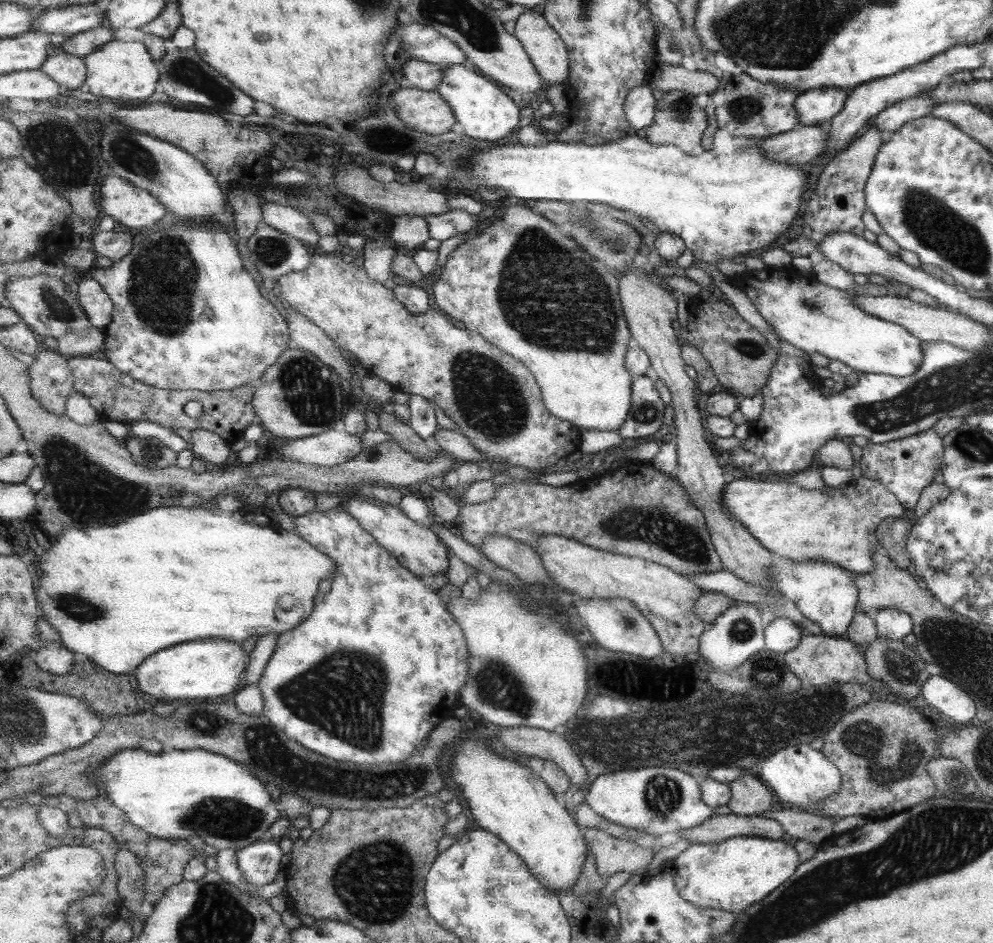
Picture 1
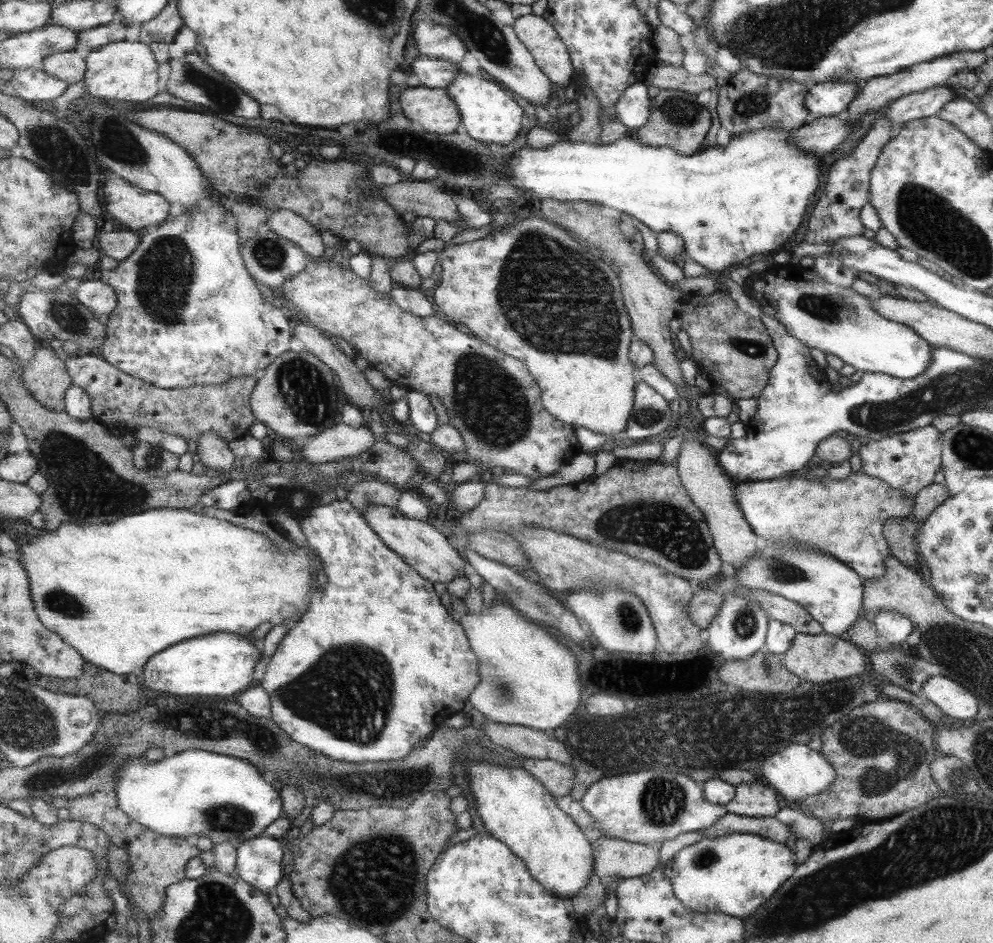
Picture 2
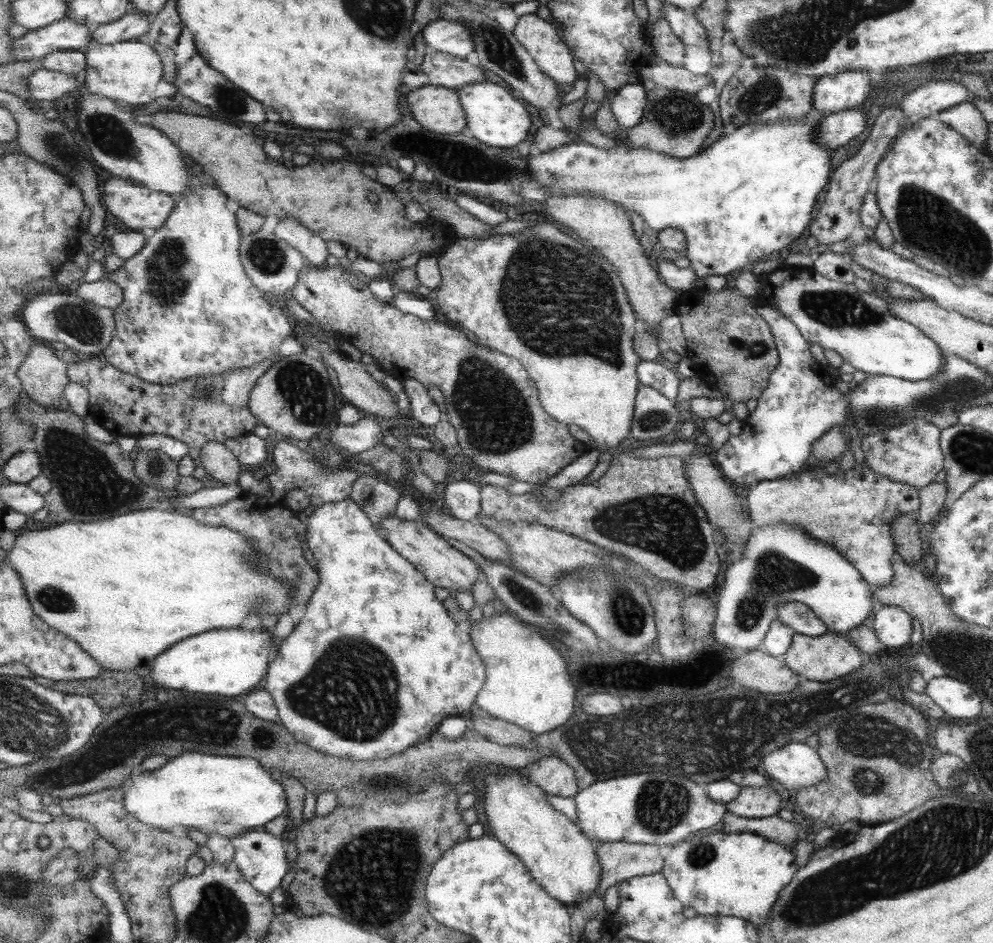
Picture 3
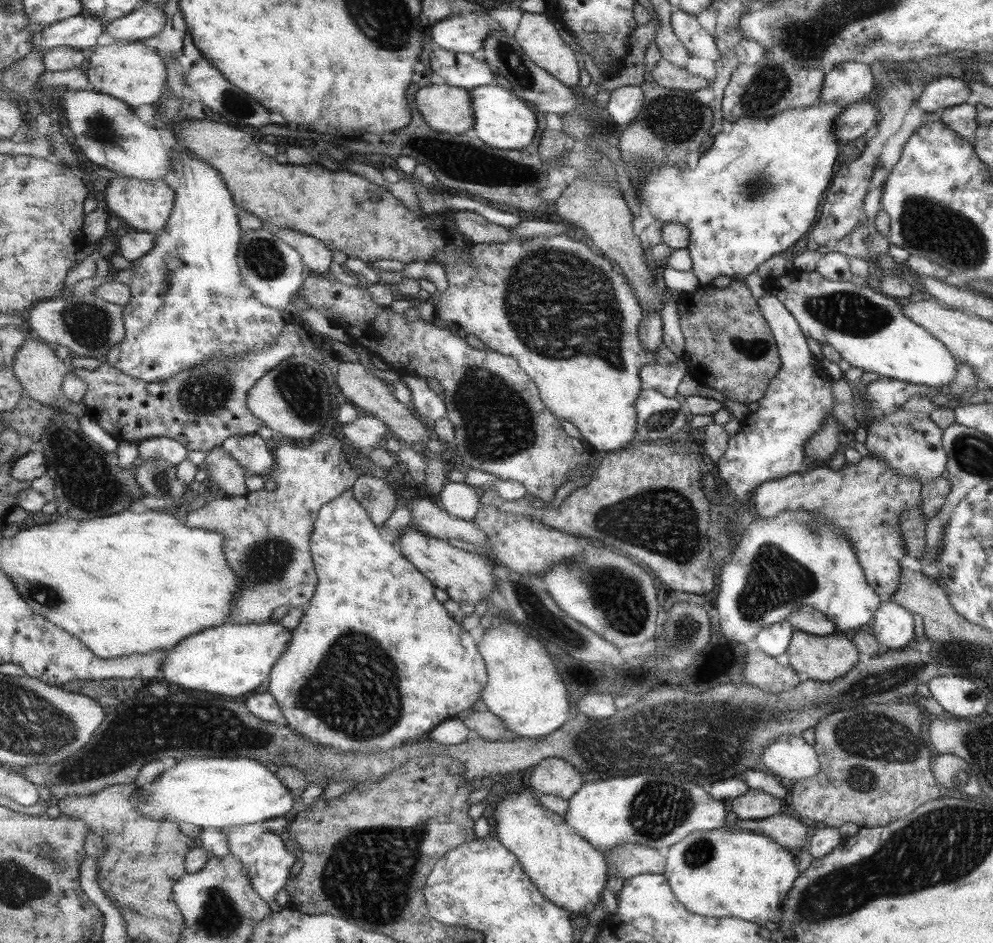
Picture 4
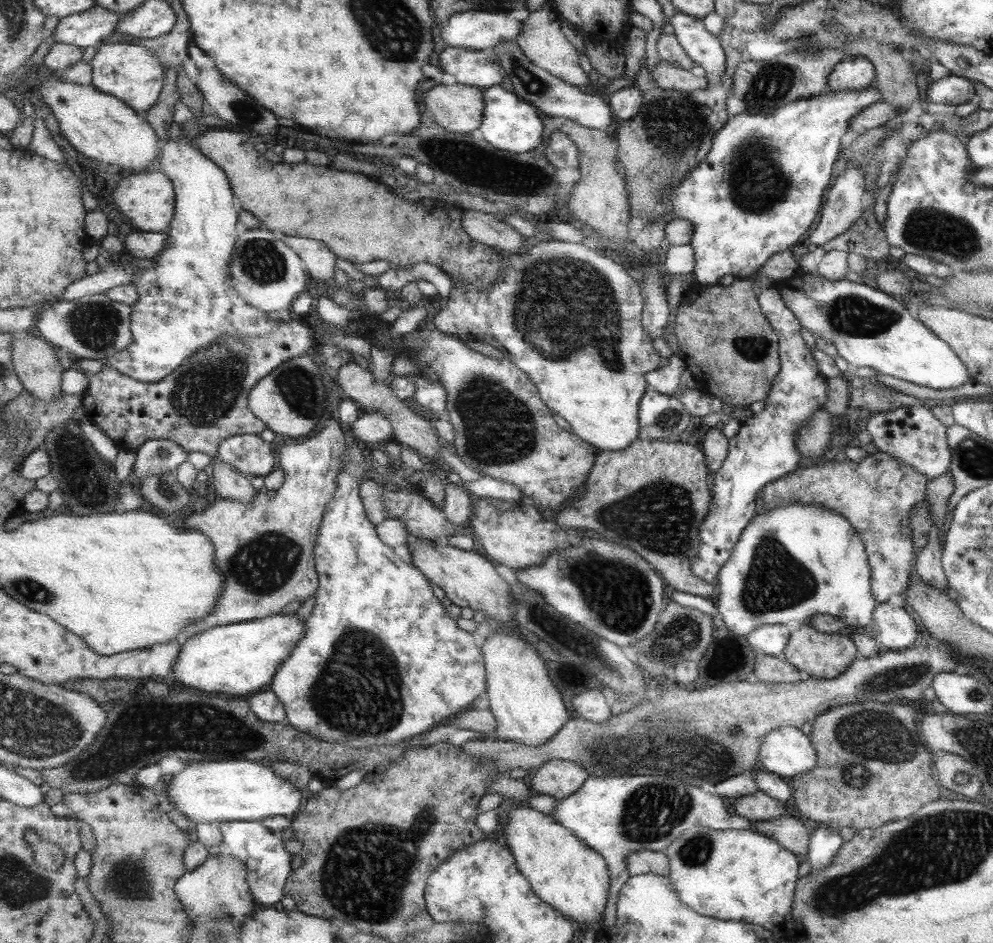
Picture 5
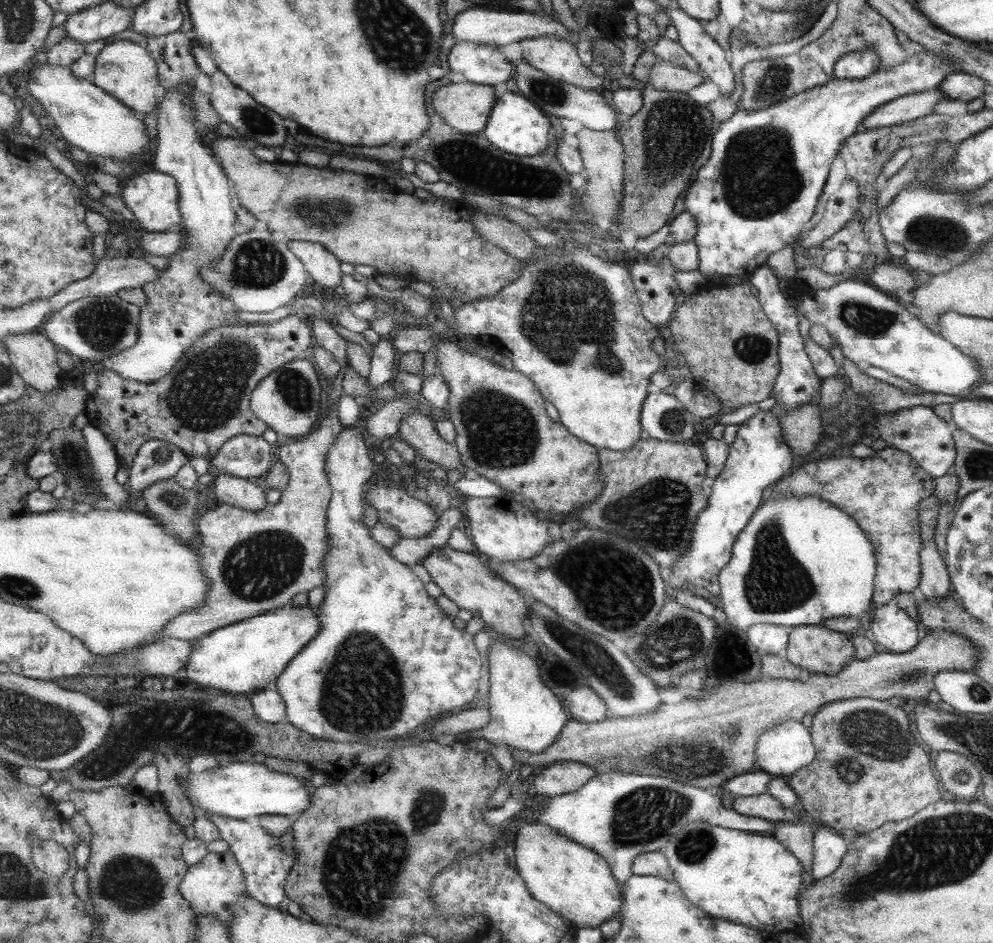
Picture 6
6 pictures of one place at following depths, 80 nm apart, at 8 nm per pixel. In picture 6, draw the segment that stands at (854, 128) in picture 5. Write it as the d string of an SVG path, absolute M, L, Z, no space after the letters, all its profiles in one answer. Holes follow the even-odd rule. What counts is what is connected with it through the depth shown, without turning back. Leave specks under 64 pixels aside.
M936 89L920 93L908 92L905 96L877 105L864 120L859 122L859 130L886 127L928 115L938 102L945 100L948 98L944 98Z

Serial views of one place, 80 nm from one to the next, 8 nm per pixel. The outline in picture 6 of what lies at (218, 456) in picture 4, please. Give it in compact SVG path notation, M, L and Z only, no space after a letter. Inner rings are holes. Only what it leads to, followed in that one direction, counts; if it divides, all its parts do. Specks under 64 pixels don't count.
M213 473L215 497L219 503L241 507L244 511L260 511L269 504L264 488L253 480L239 478L233 473Z

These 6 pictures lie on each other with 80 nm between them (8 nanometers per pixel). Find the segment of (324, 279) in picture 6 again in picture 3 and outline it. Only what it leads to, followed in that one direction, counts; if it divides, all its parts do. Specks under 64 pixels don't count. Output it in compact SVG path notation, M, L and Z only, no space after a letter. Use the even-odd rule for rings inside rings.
M295 218L280 220L274 229L274 234L291 244L295 250L299 250L308 258L309 264L313 264L317 268L323 268L331 256L328 243L315 232L301 226L299 220L295 220Z

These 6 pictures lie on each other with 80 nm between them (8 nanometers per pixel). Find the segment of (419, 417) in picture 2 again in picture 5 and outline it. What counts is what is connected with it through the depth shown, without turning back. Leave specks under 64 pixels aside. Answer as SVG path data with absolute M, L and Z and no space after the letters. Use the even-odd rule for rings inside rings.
M421 374L413 377L416 386L416 393L414 394L416 401L423 408L429 408L433 419L445 417L447 410L447 389L441 386L438 381L433 383Z

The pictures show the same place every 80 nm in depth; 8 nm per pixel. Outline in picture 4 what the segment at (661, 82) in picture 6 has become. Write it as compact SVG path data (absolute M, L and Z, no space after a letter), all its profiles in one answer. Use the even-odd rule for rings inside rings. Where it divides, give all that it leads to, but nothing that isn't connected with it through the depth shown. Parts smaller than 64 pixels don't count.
M659 59L655 66L651 68L650 74L654 82L659 86L686 90L690 93L701 90L701 88L705 88L709 84L707 79L689 74L689 71L685 68L676 67L665 59Z

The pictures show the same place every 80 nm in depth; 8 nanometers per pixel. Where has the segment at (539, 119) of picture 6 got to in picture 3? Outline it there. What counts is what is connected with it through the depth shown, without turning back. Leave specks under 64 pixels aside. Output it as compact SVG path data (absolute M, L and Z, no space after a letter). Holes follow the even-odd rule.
M490 81L467 83L457 88L465 114L468 117L468 127L477 140L497 148L509 148L519 144L527 136L529 128L529 114L525 108L505 90L501 84Z

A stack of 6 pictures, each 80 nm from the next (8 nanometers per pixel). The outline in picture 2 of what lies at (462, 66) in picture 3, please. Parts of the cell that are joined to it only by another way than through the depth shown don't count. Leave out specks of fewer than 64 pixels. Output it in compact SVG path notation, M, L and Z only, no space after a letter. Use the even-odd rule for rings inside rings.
M420 55L414 59L411 70L420 79L421 85L444 89L454 81L458 72L462 71L459 69L459 64L448 60L429 58L425 55Z

